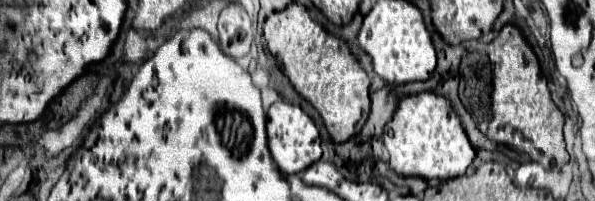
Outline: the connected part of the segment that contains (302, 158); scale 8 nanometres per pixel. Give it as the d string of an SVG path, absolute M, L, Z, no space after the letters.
M277 101L267 111L267 135L269 135L269 149L273 155L275 165L281 173L291 175L307 169L321 157L321 139L315 123L311 117L301 109L287 101Z

